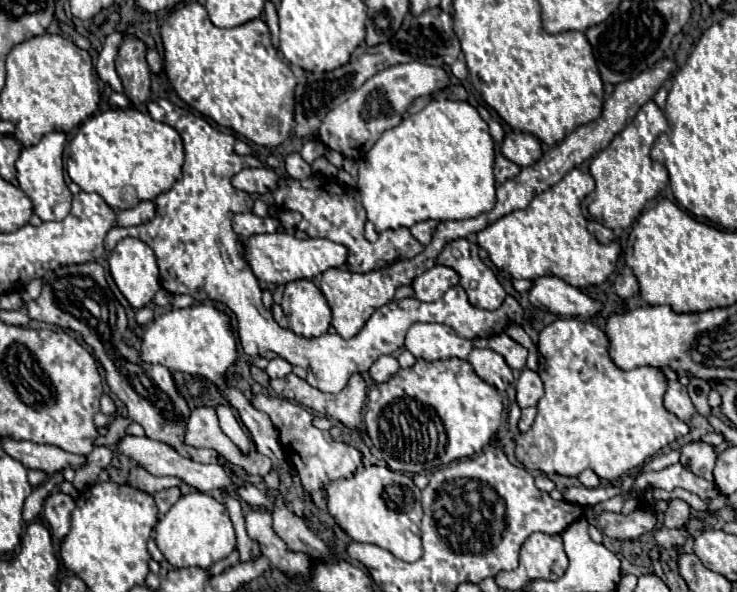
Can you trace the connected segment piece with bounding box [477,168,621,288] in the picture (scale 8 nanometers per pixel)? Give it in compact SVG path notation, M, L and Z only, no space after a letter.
M579 168L567 172L559 184L549 188L547 192L539 194L533 198L533 202L523 208L515 210L497 222L489 224L485 230L477 234L477 244L489 252L491 262L511 274L513 278L539 278L539 276L557 276L565 280L567 284L575 288L587 288L587 286L597 286L603 284L615 270L615 262L619 258L621 246L619 242L611 244L599 244L593 234L587 232L587 220L581 212L581 200L595 188L595 180L591 174L583 174Z

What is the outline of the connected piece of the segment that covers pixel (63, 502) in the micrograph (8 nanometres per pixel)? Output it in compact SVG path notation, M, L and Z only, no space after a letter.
M53 492L53 494L49 494L45 498L43 516L49 522L53 536L57 536L59 540L63 540L69 534L69 528L71 528L69 514L71 514L73 508L75 508L75 502L73 502L73 498L69 494Z

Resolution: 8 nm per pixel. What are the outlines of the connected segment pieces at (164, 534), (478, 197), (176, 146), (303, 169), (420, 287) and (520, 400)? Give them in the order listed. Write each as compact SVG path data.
M203 492L183 494L155 526L155 542L165 560L175 568L209 568L235 550L235 530L227 508Z
M431 100L421 112L405 118L399 126L383 132L383 136L375 142L375 146L359 160L359 182L357 188L363 196L363 206L367 210L367 218L375 224L377 232L389 230L389 228L401 228L401 226L413 226L415 222L421 220L463 220L463 218L475 218L483 212L489 212L495 204L495 176L493 176L493 158L495 158L495 144L493 138L489 134L489 126L485 124L485 120L479 116L479 112L469 104L469 102L461 102L461 100Z
M135 108L125 110L107 110L87 118L75 138L71 140L71 158L67 162L67 172L83 192L97 192L111 208L129 208L133 202L123 200L123 190L133 188L137 200L155 200L161 192L167 192L173 182L181 176L183 166L183 142L175 128L169 124L153 120L149 114L143 114Z
M293 152L285 158L285 170L295 180L305 180L311 176L311 166L301 158L299 152Z
M435 264L431 270L417 276L411 284L415 298L421 302L435 302L439 300L451 286L459 284L459 276L453 268Z
M523 368L523 372L519 374L519 380L517 380L517 404L519 404L519 408L537 406L541 396L543 396L543 382L541 382L539 374L529 370L529 368Z

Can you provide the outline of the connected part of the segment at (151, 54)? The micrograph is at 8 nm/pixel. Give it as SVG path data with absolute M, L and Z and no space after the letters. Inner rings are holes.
M149 50L149 52L147 52L147 62L149 62L149 68L151 68L155 74L165 72L163 60L161 60L161 56L157 54L157 50Z

